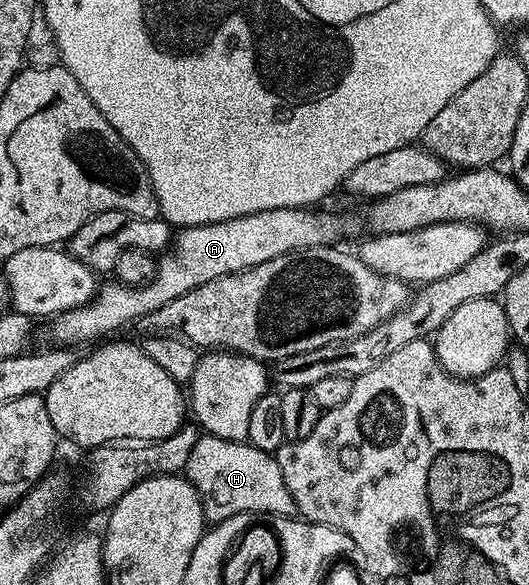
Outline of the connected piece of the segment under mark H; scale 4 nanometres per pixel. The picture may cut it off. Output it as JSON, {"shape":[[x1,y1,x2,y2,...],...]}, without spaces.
{"shape":[[201,434,198,442,194,442,194,450,190,450,186,478,200,495,205,521,213,525,222,523,226,518,234,518,234,514,247,512,297,515,296,503,294,498,290,498,290,490,286,490,275,455,258,450,245,441]]}

